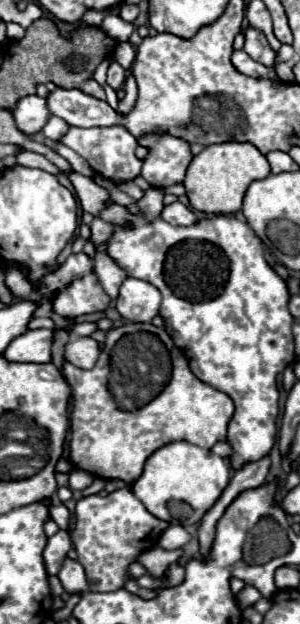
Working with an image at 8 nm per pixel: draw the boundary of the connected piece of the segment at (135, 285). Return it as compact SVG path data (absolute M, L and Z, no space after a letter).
M126 278L120 286L116 308L130 322L150 322L160 308L160 292L146 280Z

